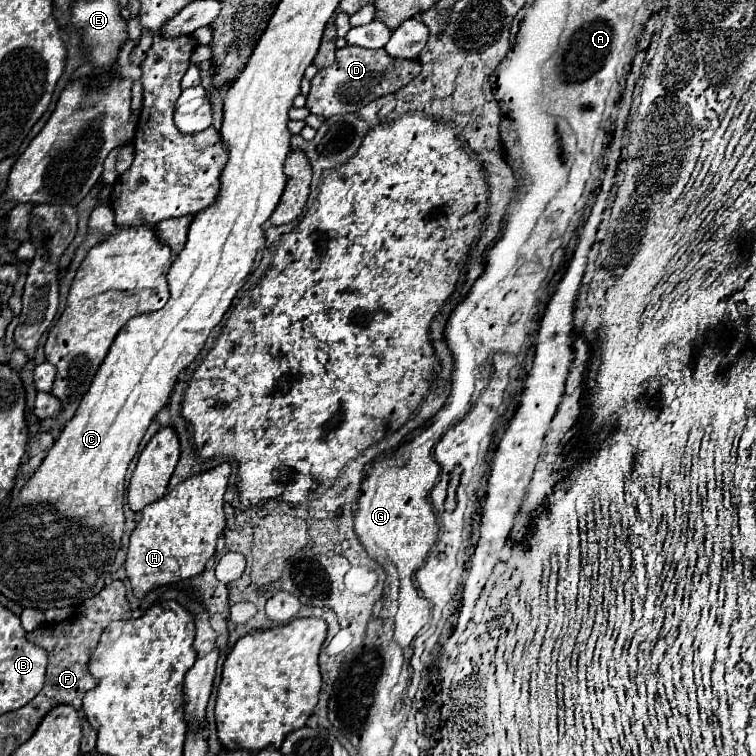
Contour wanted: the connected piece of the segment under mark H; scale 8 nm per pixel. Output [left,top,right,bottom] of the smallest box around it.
[125,463,229,599]

